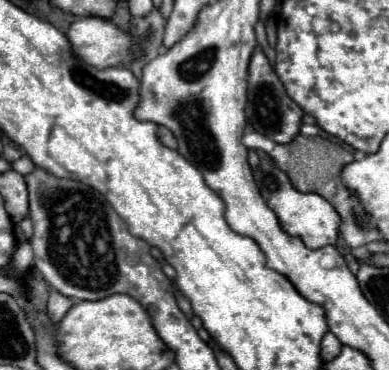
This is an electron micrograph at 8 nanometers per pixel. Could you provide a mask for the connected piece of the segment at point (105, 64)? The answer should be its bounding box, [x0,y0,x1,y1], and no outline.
[65,18,133,68]

